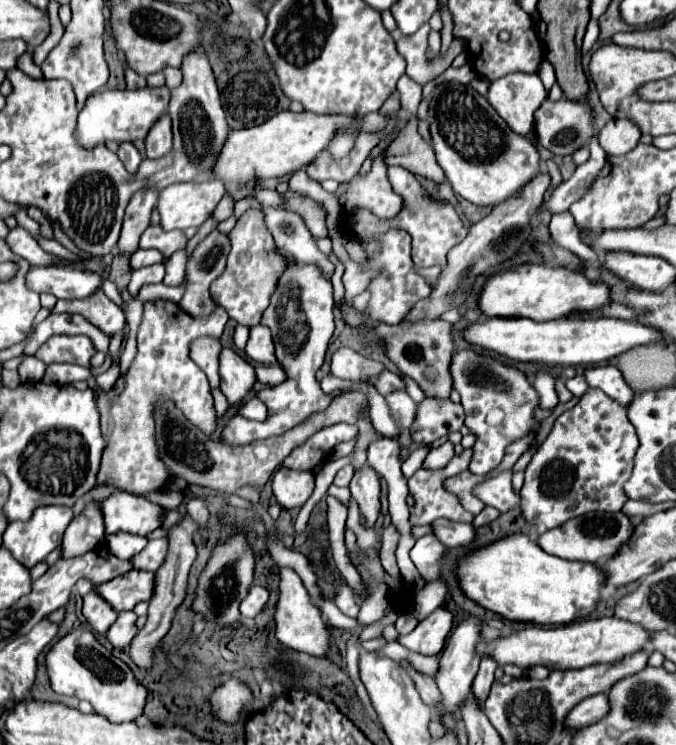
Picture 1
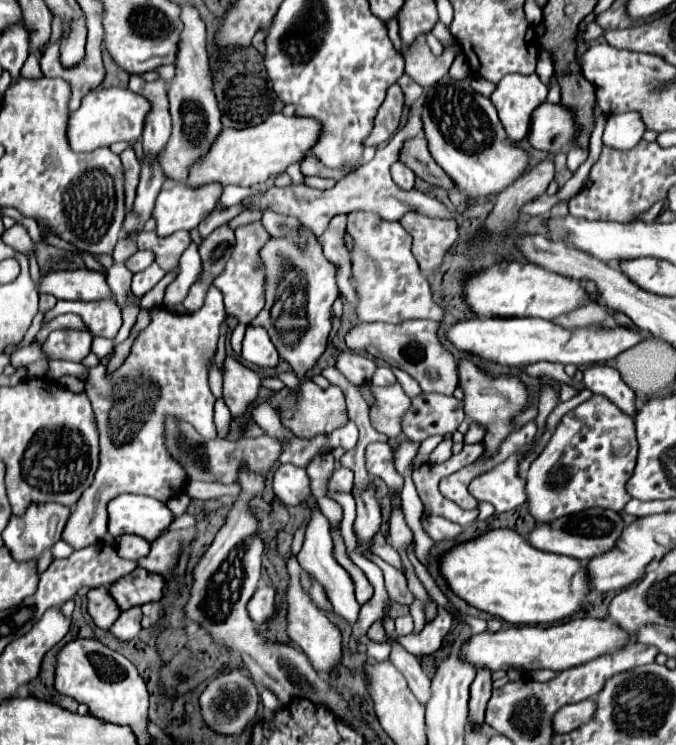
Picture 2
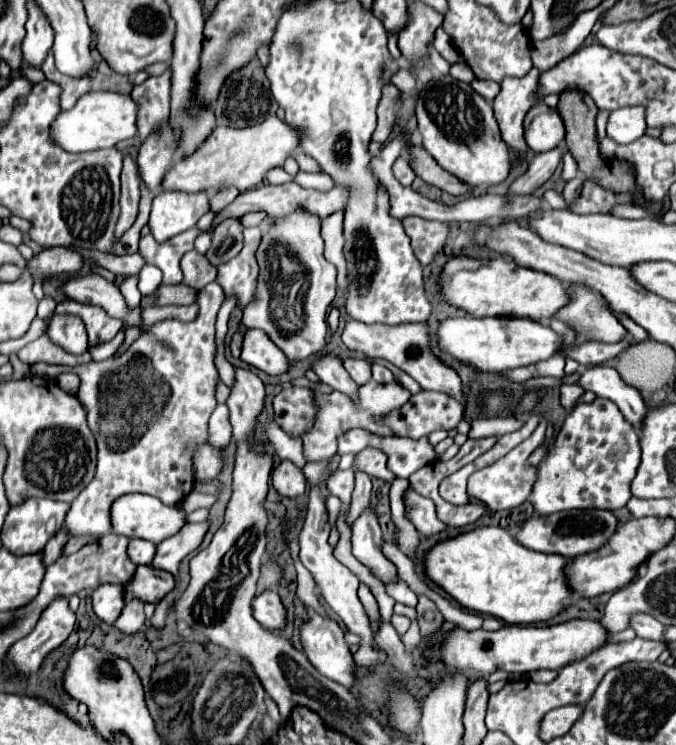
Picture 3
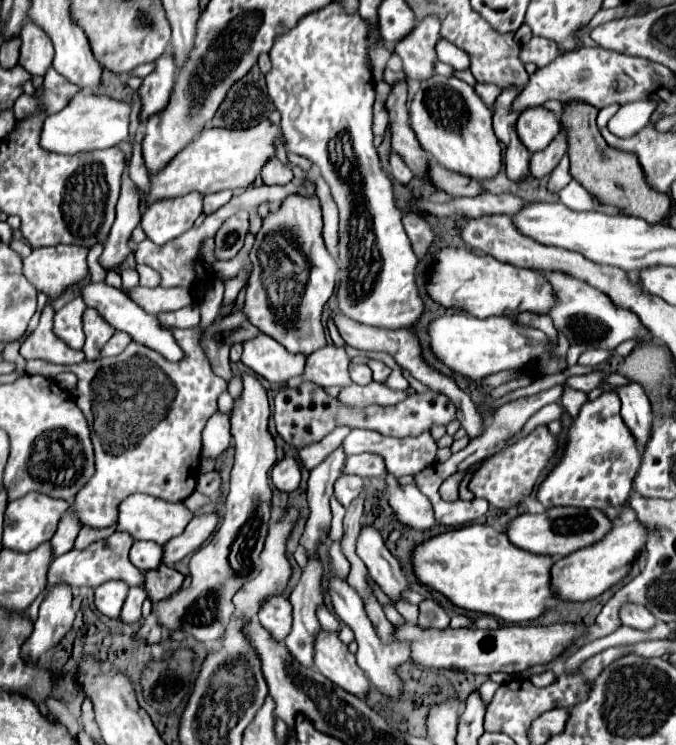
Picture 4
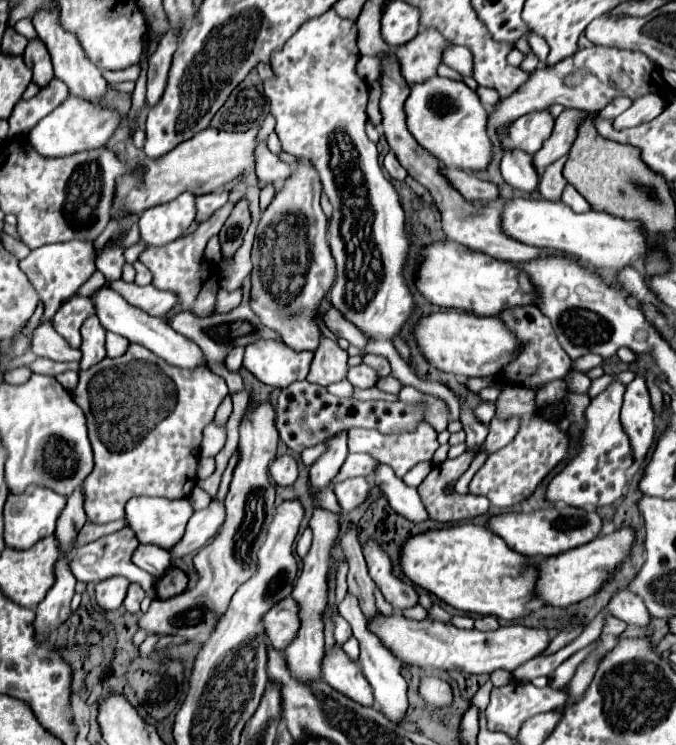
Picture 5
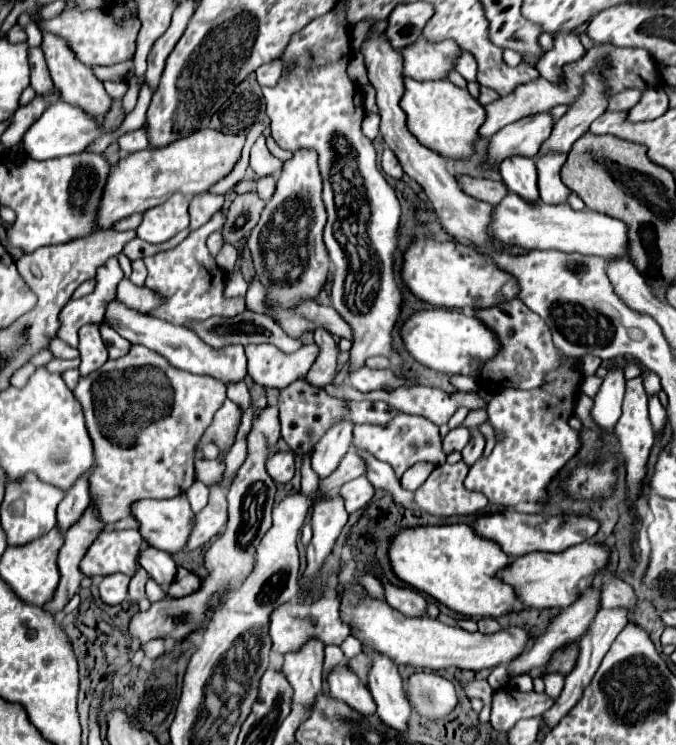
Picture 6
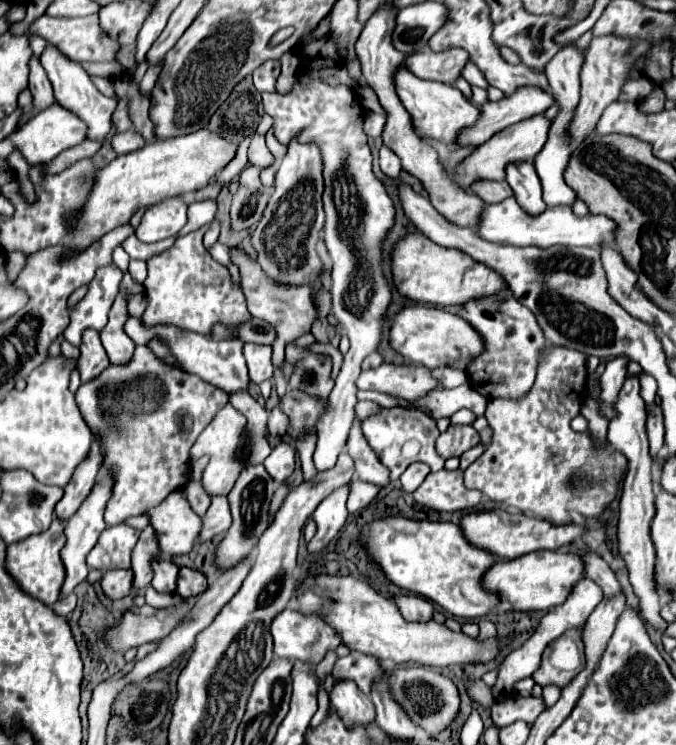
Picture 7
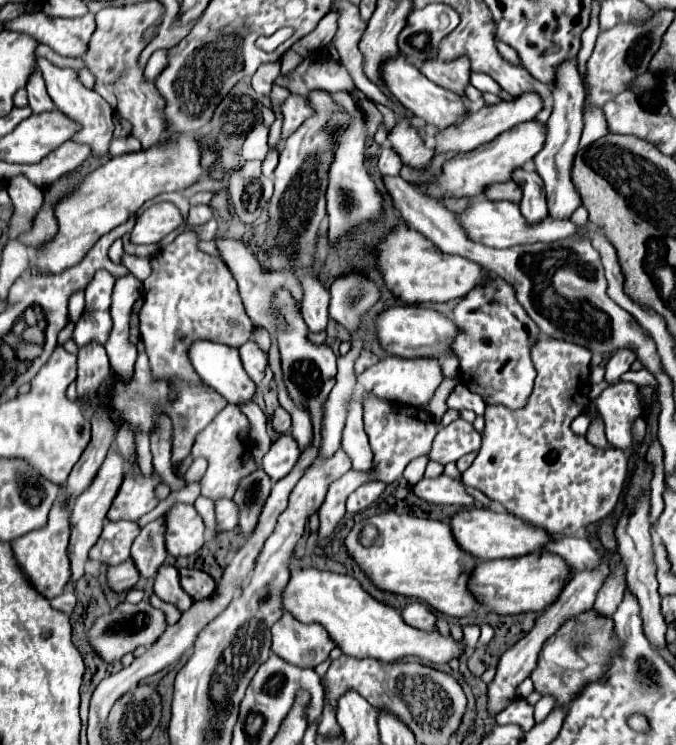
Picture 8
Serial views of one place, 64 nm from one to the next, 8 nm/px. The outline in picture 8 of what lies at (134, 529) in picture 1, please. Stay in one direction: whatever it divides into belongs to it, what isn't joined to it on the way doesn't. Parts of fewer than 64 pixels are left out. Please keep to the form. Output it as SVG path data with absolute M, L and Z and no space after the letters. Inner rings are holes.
M174 504L166 512L166 550L172 556L192 556L204 546L206 526L192 504Z

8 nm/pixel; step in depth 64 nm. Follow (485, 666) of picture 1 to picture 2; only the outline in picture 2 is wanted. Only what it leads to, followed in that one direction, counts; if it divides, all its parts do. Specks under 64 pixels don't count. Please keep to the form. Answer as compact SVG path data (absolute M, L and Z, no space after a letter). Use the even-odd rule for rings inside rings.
M478 672L478 676L474 678L472 686L470 686L470 714L468 714L468 722L474 726L482 726L484 724L484 712L486 712L486 702L490 698L492 692L492 678L490 672Z

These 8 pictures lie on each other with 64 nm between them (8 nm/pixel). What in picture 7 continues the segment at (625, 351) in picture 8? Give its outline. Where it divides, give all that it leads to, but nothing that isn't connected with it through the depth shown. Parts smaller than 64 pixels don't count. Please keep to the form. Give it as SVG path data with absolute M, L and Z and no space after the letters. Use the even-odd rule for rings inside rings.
M628 356L612 358L606 364L604 374L600 376L600 386L602 386L602 392L600 392L600 410L602 410L602 414L606 418L614 416L614 410L612 410L614 396L618 396L618 388L622 388L624 380L626 380L626 366L628 366L628 362L630 362Z

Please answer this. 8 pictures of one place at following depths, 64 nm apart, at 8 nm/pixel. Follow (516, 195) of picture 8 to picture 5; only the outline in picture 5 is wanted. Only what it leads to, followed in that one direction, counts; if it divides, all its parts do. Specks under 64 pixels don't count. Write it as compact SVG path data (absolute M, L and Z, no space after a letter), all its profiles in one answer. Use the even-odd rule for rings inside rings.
M442 168L442 172L446 174L446 178L450 182L454 182L454 188L458 188L458 192L462 192L462 196L466 196L466 200L486 200L486 202L494 202L500 198L500 190L494 182L484 182L460 168Z

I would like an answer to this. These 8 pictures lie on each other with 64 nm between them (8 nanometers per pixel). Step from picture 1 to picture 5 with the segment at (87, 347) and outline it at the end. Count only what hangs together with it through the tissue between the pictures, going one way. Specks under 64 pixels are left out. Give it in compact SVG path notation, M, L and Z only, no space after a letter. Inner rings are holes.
M72 296L54 316L54 330L72 346L80 346L80 326L86 318L94 316L96 308L92 298L82 298L82 296Z

